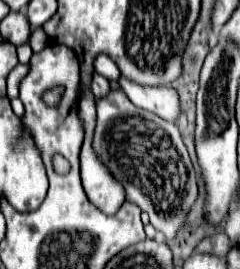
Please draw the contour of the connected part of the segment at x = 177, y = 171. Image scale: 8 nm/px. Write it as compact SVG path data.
M112 89L104 99L96 101L96 109L96 153L108 165L112 175L124 185L126 201L132 201L142 211L146 211L154 229L158 229L168 241L172 241L184 225L190 207L198 199L200 177L180 137L180 131L174 123L132 105L132 101L124 97L124 91Z

